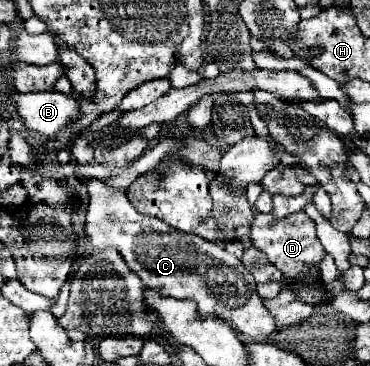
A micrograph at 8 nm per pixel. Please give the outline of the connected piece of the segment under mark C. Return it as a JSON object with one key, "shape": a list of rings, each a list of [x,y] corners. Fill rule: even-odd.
{"shape":[[[87,178],[83,184],[89,192],[85,232],[91,244],[99,250],[109,246],[117,248],[127,266],[147,288],[155,288],[157,292],[179,300],[195,300],[199,316],[219,316],[219,320],[227,320],[227,324],[239,330],[245,340],[263,342],[275,330],[271,314],[255,292],[251,272],[245,270],[241,260],[225,252],[223,246],[195,234],[177,232],[159,218],[143,216],[127,200],[125,192],[109,188],[97,178]]]}

